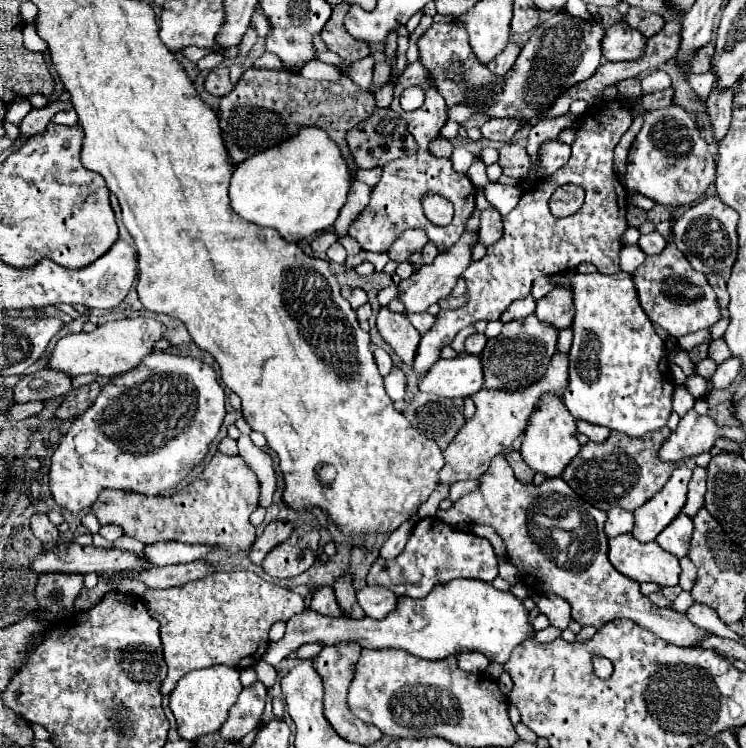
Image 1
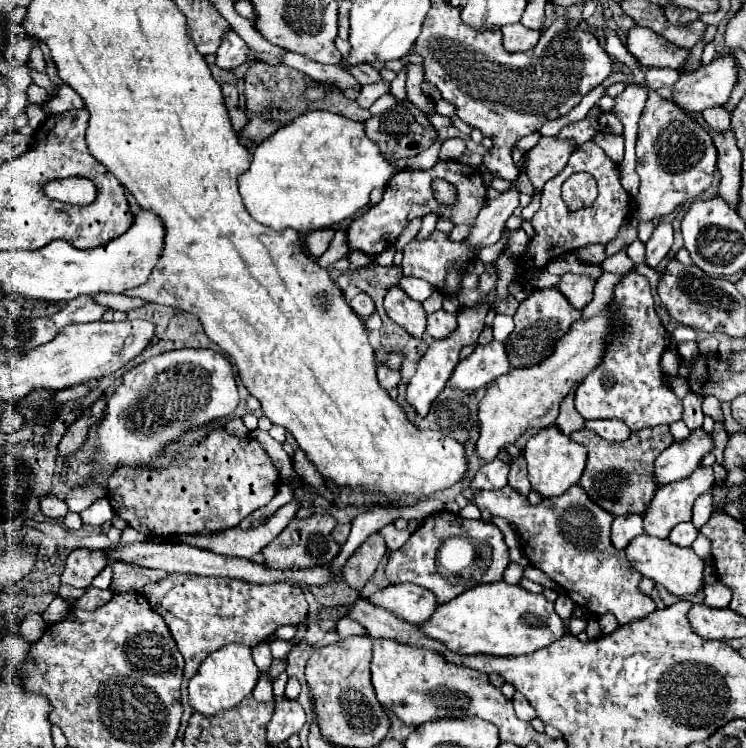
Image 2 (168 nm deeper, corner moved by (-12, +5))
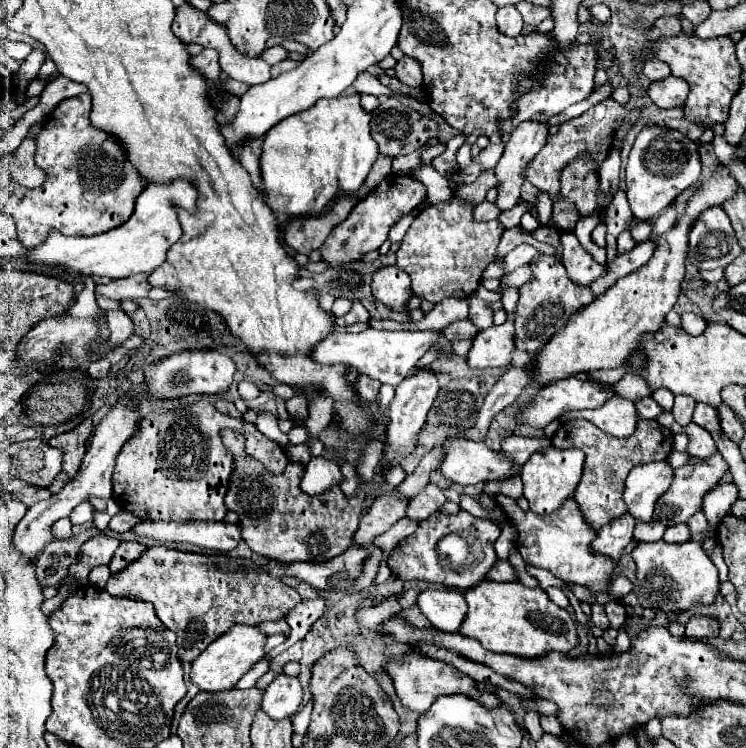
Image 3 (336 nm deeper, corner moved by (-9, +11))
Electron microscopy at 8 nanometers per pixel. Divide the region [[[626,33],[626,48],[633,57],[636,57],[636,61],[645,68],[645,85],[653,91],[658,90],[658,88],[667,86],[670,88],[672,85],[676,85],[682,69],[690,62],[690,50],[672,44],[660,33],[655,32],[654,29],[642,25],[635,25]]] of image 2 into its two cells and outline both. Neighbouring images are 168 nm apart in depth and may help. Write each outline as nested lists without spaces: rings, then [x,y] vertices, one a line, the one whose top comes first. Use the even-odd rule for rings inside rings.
[[[635,25],[626,33],[626,48],[645,69],[670,68],[681,72],[690,62],[690,50],[672,44],[654,29]]]
[[[647,68],[645,69],[645,85],[653,91],[658,88],[676,85],[677,79],[680,77],[678,70],[670,68]]]

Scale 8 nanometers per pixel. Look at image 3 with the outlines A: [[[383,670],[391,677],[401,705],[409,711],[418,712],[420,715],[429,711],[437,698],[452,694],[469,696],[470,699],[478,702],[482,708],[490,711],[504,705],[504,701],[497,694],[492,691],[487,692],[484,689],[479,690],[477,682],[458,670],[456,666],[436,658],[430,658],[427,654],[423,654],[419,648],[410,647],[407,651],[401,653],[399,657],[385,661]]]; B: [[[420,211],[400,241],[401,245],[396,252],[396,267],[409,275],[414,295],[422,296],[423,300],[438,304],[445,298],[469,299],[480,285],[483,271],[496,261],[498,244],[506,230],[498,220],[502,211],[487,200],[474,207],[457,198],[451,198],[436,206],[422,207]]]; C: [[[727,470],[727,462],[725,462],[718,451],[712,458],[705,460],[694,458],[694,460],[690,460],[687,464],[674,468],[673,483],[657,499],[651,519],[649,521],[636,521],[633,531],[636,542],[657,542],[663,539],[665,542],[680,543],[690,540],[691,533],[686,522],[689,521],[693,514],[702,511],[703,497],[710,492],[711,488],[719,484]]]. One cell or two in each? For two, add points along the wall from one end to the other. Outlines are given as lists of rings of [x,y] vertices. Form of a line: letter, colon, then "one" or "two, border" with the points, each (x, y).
A: one
B: two, border (474, 207), (471, 212), (474, 220), (497, 219)
C: two, border (685, 523), (683, 521), (674, 523), (663, 533), (662, 538)

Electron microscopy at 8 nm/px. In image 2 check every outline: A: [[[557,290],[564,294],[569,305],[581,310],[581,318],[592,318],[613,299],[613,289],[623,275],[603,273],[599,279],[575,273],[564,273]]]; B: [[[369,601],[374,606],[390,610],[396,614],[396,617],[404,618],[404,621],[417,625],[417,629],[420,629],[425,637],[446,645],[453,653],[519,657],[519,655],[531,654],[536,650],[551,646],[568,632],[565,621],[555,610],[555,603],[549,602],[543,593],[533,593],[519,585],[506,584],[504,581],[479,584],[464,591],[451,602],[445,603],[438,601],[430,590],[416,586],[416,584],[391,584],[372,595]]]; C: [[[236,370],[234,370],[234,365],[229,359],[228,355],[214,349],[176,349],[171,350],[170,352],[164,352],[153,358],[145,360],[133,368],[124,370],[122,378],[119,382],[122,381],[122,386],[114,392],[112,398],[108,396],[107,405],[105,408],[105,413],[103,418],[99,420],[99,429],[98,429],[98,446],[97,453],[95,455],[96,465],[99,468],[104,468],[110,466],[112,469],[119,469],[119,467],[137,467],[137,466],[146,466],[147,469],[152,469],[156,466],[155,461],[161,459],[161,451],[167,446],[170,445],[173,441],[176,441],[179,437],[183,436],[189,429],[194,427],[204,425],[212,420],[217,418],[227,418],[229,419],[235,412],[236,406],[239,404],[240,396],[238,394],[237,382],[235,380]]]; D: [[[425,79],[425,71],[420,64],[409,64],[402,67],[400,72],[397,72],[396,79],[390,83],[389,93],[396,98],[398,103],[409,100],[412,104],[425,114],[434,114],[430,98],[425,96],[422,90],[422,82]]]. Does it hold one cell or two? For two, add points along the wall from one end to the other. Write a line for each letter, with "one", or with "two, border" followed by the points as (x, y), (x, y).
A: two, border (597, 279), (593, 288), (593, 296), (581, 310)
B: two, border (441, 604), (423, 624), (417, 625)
C: one
D: two, border (406, 66), (404, 89), (407, 99)

